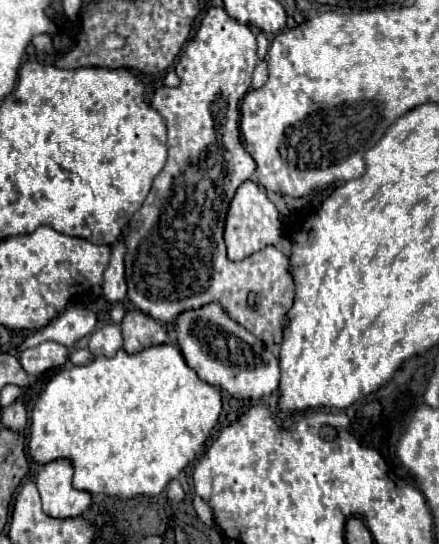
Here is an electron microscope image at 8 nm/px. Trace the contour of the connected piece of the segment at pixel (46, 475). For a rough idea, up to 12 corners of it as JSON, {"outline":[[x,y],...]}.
{"outline":[[67,460],[41,466],[37,490],[51,518],[77,518],[91,494],[71,484]]}

